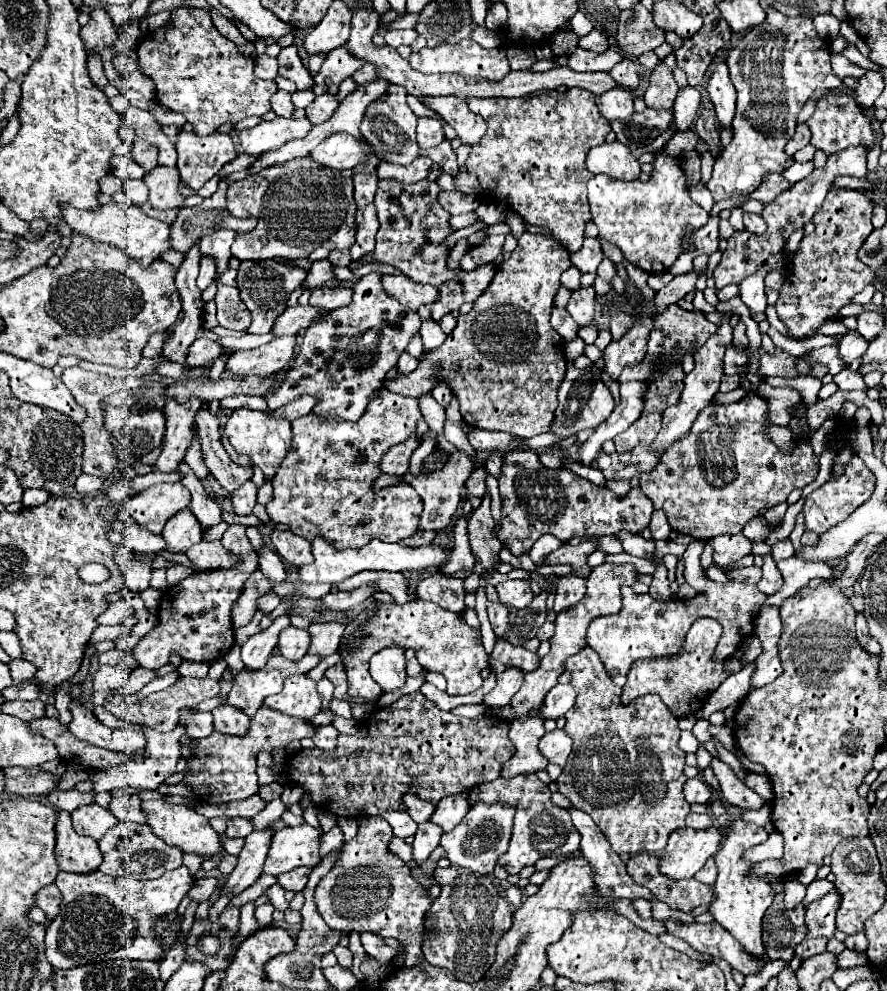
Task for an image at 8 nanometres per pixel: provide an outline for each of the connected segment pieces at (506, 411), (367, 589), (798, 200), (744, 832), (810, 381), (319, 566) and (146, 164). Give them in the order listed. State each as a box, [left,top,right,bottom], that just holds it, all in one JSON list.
[[384,233,570,439],[322,583,378,611],[714,145,868,289],[710,819,774,957],[768,375,822,405],[298,537,448,583],[132,141,158,173]]

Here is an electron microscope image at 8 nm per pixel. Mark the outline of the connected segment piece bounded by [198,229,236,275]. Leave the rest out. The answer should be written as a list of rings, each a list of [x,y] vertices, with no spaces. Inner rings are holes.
[[[230,229],[226,231],[214,231],[212,235],[206,235],[200,239],[200,253],[202,255],[214,255],[216,265],[218,265],[218,275],[222,275],[228,269],[228,259],[232,257],[230,247],[234,243],[236,233],[230,233]]]

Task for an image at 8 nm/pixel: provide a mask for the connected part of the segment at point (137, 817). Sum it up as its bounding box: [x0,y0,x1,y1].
[108,795,146,823]

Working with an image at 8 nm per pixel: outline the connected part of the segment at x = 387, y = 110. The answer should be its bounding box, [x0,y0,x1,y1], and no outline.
[360,85,418,165]

